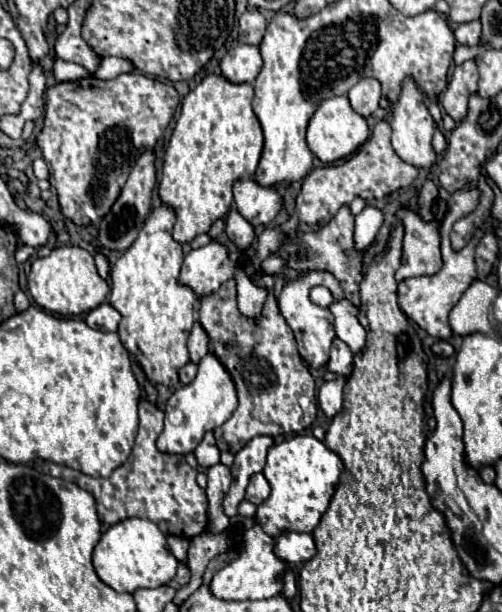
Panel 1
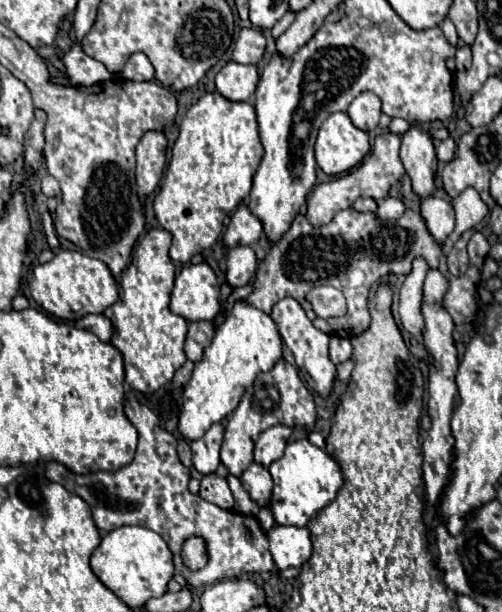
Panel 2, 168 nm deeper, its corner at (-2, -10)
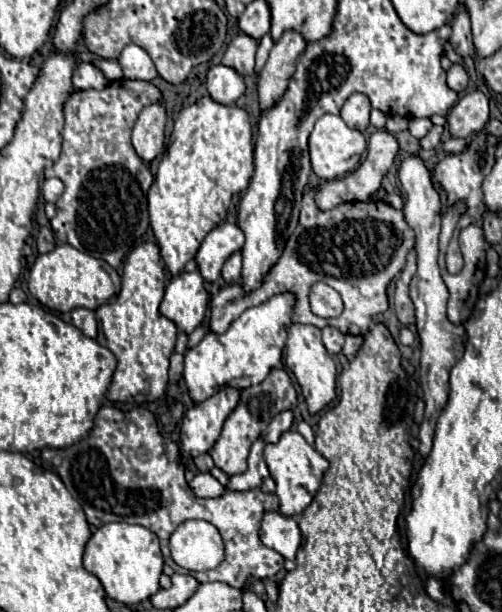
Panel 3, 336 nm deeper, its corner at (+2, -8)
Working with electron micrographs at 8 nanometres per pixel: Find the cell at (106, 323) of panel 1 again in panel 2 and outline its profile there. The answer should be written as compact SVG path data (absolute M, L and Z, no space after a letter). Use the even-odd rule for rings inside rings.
M87 314L87 316L83 316L81 322L83 322L83 328L97 334L99 340L103 340L103 342L111 340L113 328L111 328L111 322L103 314Z

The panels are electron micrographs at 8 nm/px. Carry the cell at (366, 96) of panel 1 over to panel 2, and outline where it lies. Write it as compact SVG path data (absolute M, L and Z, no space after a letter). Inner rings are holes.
M363 92L359 94L351 104L349 104L349 110L347 110L351 122L365 130L365 132L371 132L377 128L379 124L379 116L381 116L381 100L373 94L373 92Z

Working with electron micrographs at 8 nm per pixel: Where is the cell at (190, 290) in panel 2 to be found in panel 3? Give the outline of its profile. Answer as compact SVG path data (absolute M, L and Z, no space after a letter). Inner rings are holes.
M199 270L175 276L163 296L161 314L175 322L175 326L191 334L205 318L209 306L209 292Z

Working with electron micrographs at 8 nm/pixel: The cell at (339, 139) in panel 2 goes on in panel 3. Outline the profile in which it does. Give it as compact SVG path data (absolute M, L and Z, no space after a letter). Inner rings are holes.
M325 114L323 118L319 118L319 122L315 122L315 128L309 136L309 150L311 150L311 166L313 172L321 178L321 180L335 180L345 176L347 172L353 172L359 166L361 154L365 152L365 136L355 130L349 128L341 116L335 114Z

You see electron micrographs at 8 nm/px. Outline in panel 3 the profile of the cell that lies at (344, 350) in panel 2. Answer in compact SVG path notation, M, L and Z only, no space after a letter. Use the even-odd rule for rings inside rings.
M331 326L323 328L323 344L329 354L339 354L343 348L343 342L345 342L345 336L339 330L335 330Z

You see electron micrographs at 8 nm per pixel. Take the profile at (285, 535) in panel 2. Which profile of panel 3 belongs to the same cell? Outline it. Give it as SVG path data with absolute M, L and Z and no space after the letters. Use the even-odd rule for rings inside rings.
M267 512L261 522L261 542L267 548L277 550L283 558L295 560L301 546L301 530L295 518L281 516L279 512Z

